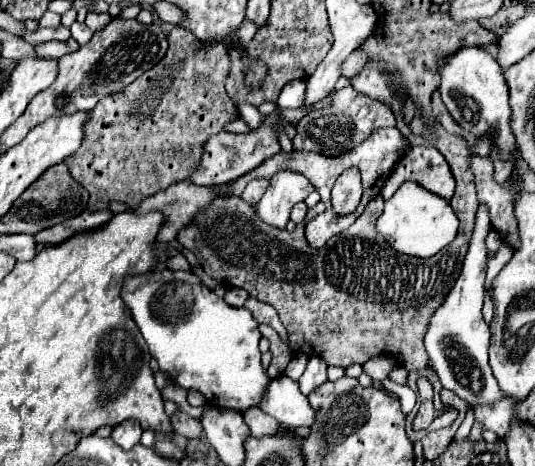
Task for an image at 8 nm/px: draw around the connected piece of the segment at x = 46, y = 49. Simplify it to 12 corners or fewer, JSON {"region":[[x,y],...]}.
{"region":[[45,41],[35,47],[39,57],[59,59],[75,51],[79,43]]}

